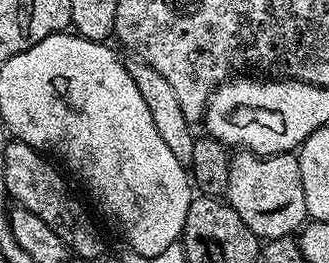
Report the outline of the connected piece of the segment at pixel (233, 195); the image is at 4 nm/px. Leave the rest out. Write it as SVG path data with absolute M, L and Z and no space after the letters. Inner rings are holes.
M238 151L229 162L225 196L235 214L239 214L245 225L265 242L293 236L307 218L299 162L296 155L288 152L277 156L258 156L256 152Z

